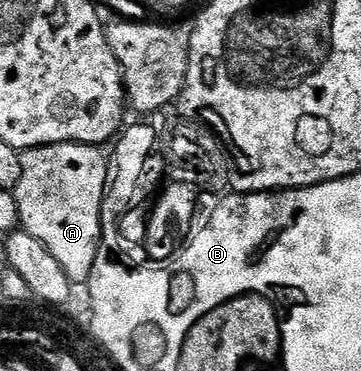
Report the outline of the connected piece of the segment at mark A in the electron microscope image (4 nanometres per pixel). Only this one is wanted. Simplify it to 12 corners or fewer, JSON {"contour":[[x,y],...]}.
{"contour":[[82,142],[21,154],[23,230],[73,284],[102,249],[111,162]]}

